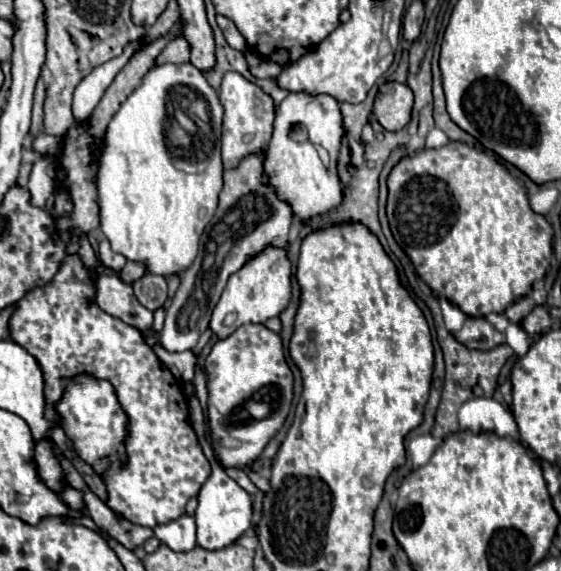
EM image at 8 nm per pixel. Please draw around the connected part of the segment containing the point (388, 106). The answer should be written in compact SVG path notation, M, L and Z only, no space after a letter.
M389 81L379 87L373 113L383 129L401 131L411 119L413 93L407 85Z

